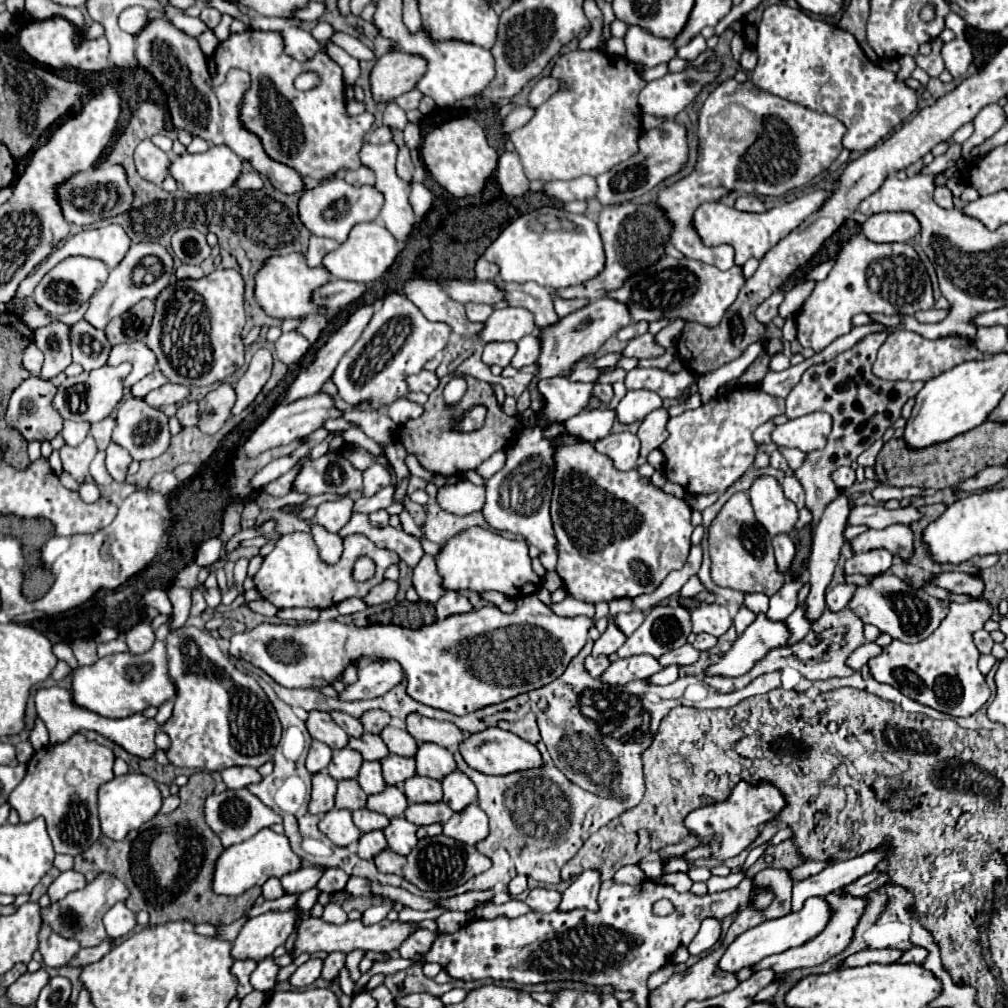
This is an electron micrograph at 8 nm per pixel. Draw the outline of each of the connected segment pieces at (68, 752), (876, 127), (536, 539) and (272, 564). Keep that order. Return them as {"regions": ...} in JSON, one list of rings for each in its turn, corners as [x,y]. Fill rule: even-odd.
{"regions":[[[[75,734],[63,744],[45,746],[37,750],[27,762],[27,774],[23,782],[11,792],[9,804],[19,812],[21,822],[43,816],[55,852],[77,856],[101,836],[97,790],[115,776],[113,760],[115,754],[107,746],[87,740],[83,734]]],[[[785,4],[769,6],[763,12],[763,20],[759,24],[757,54],[759,54],[759,62],[751,74],[753,84],[779,98],[785,98],[795,104],[803,104],[805,108],[827,112],[839,118],[847,128],[847,134],[843,136],[843,146],[847,150],[863,152],[863,150],[873,148],[877,142],[889,136],[889,132],[895,126],[899,126],[903,120],[907,120],[917,110],[917,92],[913,88],[897,80],[893,72],[883,70],[881,66],[875,66],[863,54],[857,40],[849,32],[841,30],[839,26],[813,20],[805,16],[803,10],[795,10]]],[[[525,428],[515,440],[507,446],[505,466],[487,480],[485,504],[481,508],[483,518],[495,530],[509,530],[523,534],[527,542],[541,548],[541,564],[545,570],[555,570],[557,550],[555,550],[555,534],[549,518],[549,502],[553,490],[553,474],[555,474],[555,438],[547,438],[547,454],[543,448],[543,428]]],[[[293,532],[293,534],[285,534],[281,536],[281,540],[277,542],[277,546],[273,548],[271,554],[265,556],[261,570],[255,574],[253,582],[257,592],[271,602],[277,608],[293,608],[293,606],[309,606],[309,608],[329,608],[335,606],[347,598],[363,598],[367,596],[367,592],[383,582],[383,574],[387,570],[387,566],[399,562],[399,556],[391,550],[381,550],[377,548],[371,540],[367,540],[365,536],[359,534],[349,534],[343,538],[343,556],[335,566],[325,566],[319,560],[319,552],[317,546],[313,542],[311,534],[305,532]],[[367,554],[369,558],[373,558],[373,562],[377,564],[377,572],[375,576],[365,582],[363,586],[359,582],[355,582],[351,578],[351,566],[357,560],[357,556]]]]}

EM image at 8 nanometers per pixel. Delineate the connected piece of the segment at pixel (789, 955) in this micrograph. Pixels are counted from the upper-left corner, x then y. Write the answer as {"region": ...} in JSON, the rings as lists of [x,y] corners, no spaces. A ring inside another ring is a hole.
{"region":[[[839,890],[839,892],[831,892],[829,896],[825,896],[825,900],[829,902],[829,906],[833,910],[833,916],[831,916],[827,928],[819,936],[815,936],[815,940],[809,940],[807,944],[803,944],[803,948],[791,948],[791,952],[781,952],[781,954],[775,954],[775,956],[767,956],[759,964],[755,964],[753,970],[773,968],[777,974],[785,974],[785,972],[791,972],[791,970],[803,968],[803,966],[819,966],[825,960],[829,960],[831,956],[843,952],[847,948],[847,944],[851,944],[855,924],[859,922],[859,916],[863,916],[863,912],[867,908],[867,898],[843,896],[843,890]]]}

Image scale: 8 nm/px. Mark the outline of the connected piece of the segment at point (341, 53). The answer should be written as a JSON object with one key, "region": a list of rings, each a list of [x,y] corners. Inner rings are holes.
{"region":[[[327,42],[327,48],[325,52],[343,68],[343,78],[345,78],[345,84],[351,86],[355,84],[355,80],[359,78],[359,60],[355,60],[353,56],[349,56],[343,48],[339,48],[337,44],[333,42]]]}

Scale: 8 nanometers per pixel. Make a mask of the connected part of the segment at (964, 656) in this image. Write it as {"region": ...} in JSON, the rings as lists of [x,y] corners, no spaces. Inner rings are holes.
{"region":[[[973,600],[967,604],[953,602],[947,618],[939,628],[917,644],[905,644],[893,640],[883,652],[869,660],[869,672],[877,682],[891,684],[911,700],[931,706],[949,716],[971,716],[989,700],[989,686],[985,676],[977,668],[979,650],[973,642],[975,630],[993,616],[993,606],[987,600]]]}

